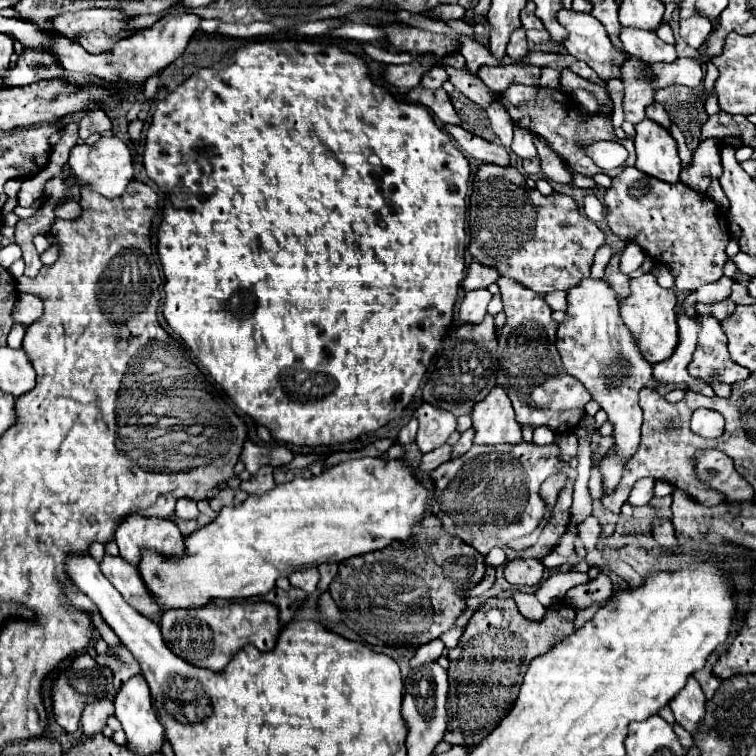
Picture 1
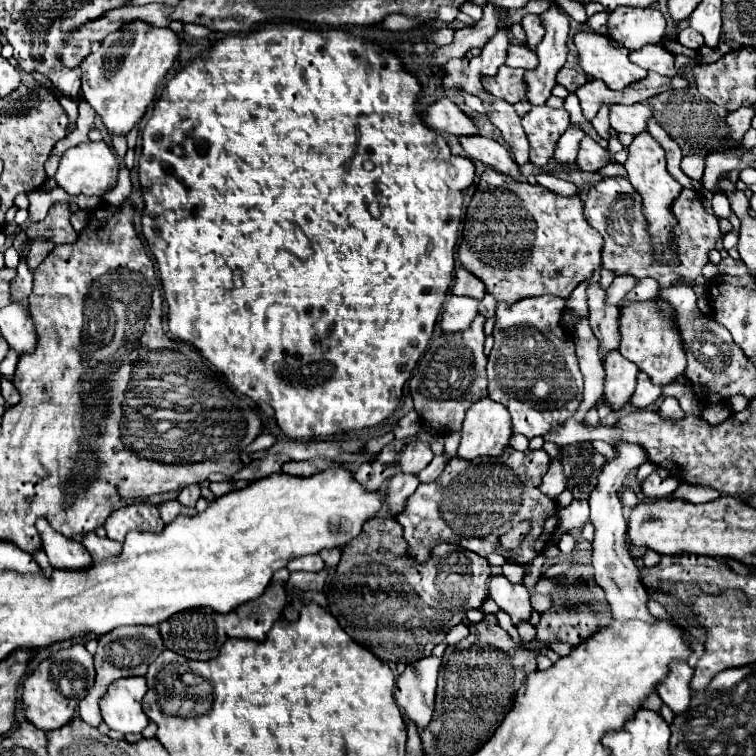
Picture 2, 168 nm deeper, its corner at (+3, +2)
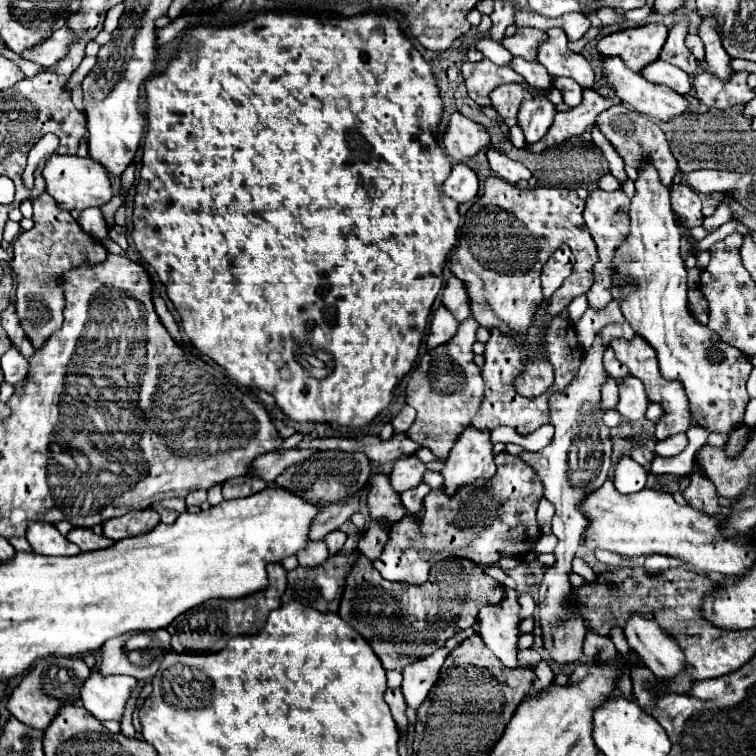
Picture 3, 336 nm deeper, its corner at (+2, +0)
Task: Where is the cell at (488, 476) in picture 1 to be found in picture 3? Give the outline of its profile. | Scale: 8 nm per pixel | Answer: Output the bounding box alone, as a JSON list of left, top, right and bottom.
[374,452,544,586]

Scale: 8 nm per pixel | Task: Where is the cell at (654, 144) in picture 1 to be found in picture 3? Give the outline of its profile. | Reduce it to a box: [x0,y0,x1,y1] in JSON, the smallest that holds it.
[612,160,752,432]

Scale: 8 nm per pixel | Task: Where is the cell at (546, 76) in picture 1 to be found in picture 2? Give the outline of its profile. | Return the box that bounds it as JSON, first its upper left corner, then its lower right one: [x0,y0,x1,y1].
[557,66,587,94]

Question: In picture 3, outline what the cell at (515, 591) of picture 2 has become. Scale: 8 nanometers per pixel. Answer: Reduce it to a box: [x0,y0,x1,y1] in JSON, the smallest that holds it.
[478,588,520,668]

